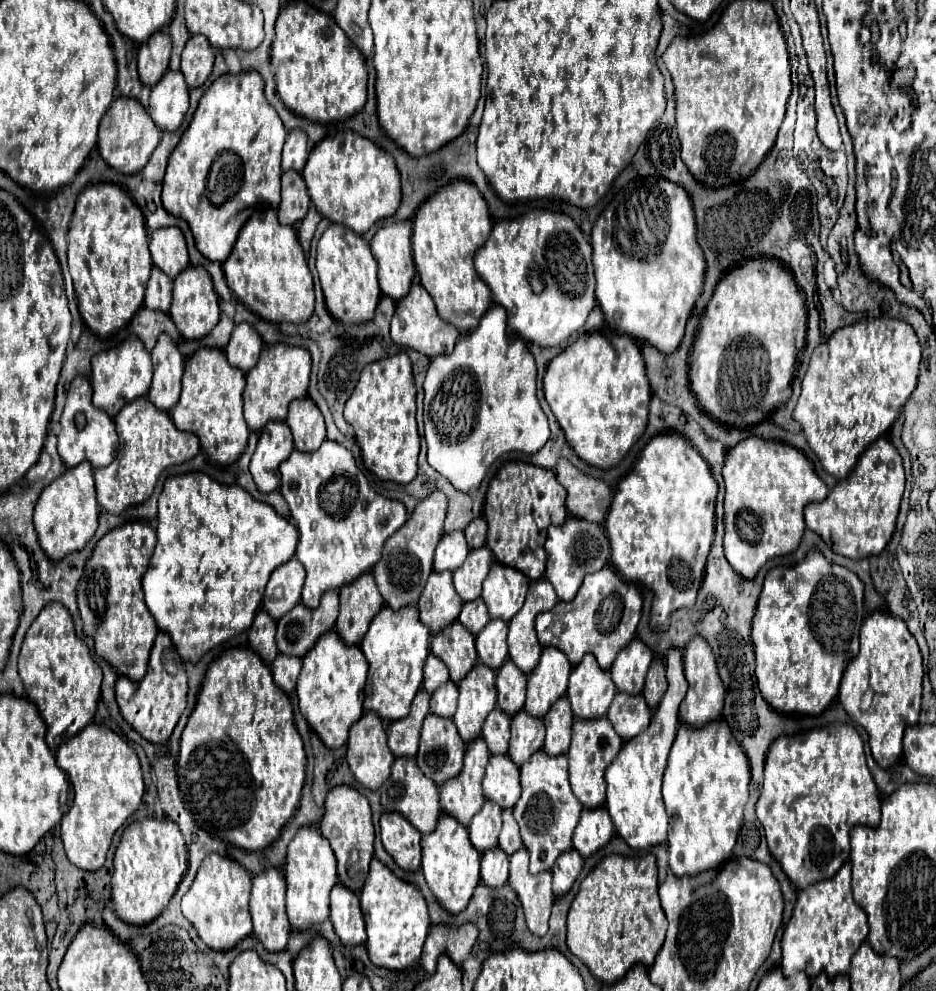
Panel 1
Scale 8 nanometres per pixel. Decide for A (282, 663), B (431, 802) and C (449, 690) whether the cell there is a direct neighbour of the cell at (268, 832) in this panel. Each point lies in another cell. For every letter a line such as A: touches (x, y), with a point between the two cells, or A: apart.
A: touches (276, 682)
B: apart
C: apart

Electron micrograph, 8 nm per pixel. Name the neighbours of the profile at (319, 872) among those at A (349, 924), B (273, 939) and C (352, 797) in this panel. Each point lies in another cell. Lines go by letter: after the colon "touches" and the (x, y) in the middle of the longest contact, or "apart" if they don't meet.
A: touches (329, 900)
B: touches (285, 898)
C: touches (332, 851)

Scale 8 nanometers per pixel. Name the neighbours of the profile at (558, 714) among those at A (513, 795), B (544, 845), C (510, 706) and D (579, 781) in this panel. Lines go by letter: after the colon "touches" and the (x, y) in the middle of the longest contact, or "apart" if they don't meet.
A: apart
B: touches (552, 755)
C: apart
D: touches (571, 736)

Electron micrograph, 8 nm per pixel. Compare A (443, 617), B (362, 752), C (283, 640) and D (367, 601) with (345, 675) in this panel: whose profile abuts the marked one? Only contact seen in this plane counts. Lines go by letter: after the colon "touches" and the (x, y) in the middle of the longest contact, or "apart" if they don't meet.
A: apart
B: touches (350, 728)
C: touches (317, 641)
D: touches (344, 640)

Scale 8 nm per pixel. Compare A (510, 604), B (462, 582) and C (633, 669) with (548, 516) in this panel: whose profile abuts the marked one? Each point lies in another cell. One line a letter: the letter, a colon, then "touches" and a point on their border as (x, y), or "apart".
A: touches (513, 568)
B: touches (490, 551)
C: apart

